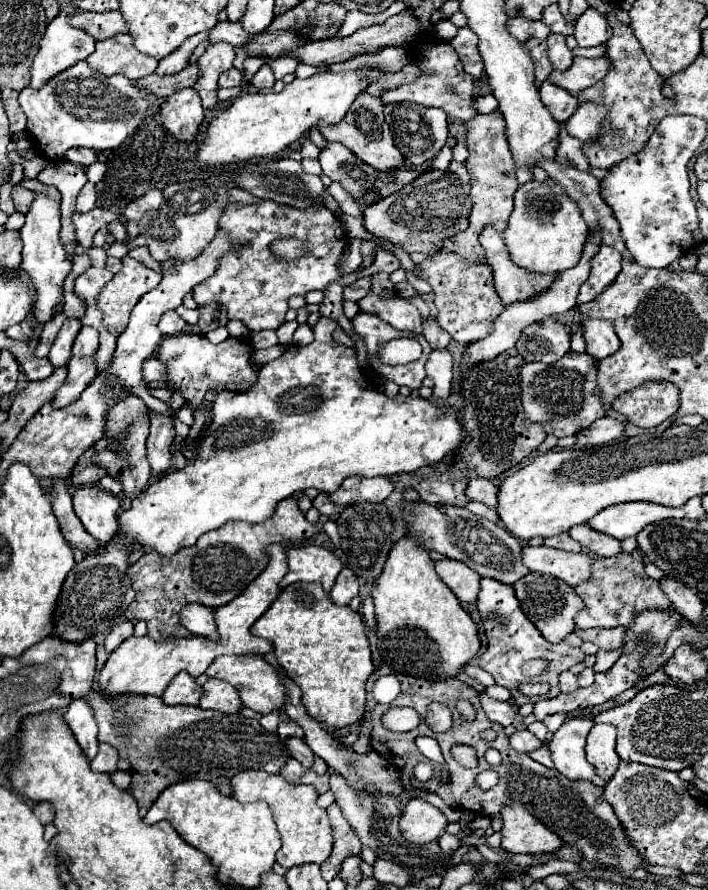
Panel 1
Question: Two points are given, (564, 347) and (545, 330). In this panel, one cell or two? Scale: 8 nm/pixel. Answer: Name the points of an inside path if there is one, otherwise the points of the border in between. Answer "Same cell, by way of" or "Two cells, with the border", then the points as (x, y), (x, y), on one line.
Same cell, by way of (565, 344)

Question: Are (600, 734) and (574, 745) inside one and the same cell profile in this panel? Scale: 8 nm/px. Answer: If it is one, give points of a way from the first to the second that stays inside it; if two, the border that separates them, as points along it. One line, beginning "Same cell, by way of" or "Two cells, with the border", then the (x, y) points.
Two cells, with the border (595, 724), (590, 729), (590, 734), (587, 738), (586, 757), (594, 766), (596, 773), (602, 779), (608, 781)

